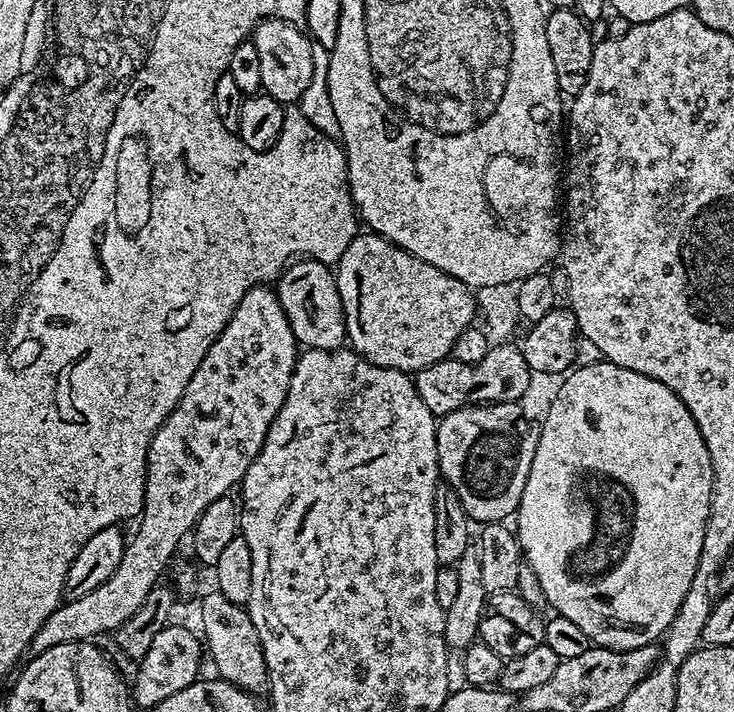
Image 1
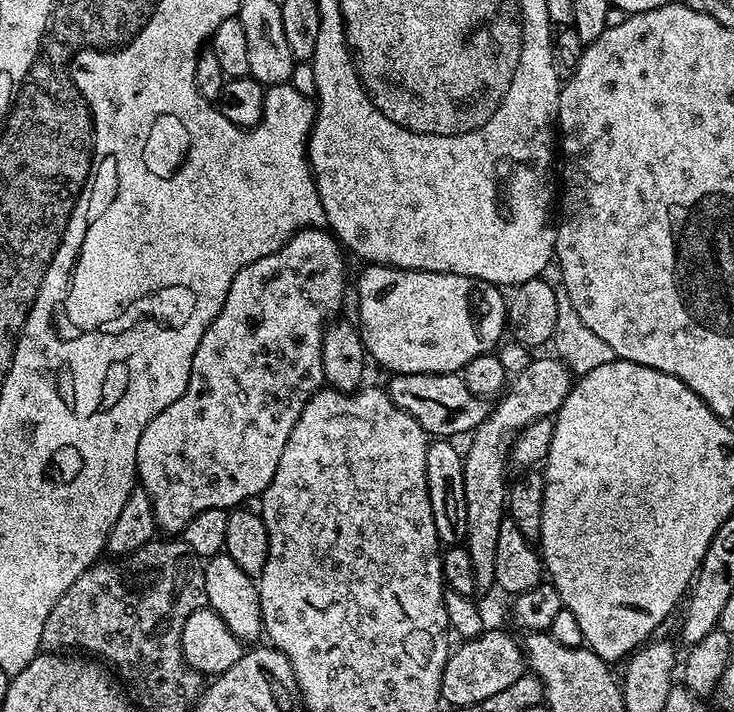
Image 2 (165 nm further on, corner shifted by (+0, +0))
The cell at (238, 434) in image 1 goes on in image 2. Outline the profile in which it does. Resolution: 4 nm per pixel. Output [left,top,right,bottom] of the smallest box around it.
[136,228,344,533]

